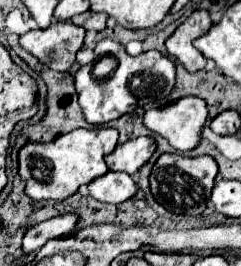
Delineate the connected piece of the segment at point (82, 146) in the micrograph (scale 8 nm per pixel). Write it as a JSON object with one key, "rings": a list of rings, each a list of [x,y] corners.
{"rings":[[[77,128],[61,138],[55,138],[47,144],[29,142],[19,150],[19,174],[25,180],[25,194],[33,200],[65,200],[73,196],[79,186],[89,184],[91,180],[107,172],[105,156],[111,154],[117,146],[115,128],[95,128],[85,130]]]}

